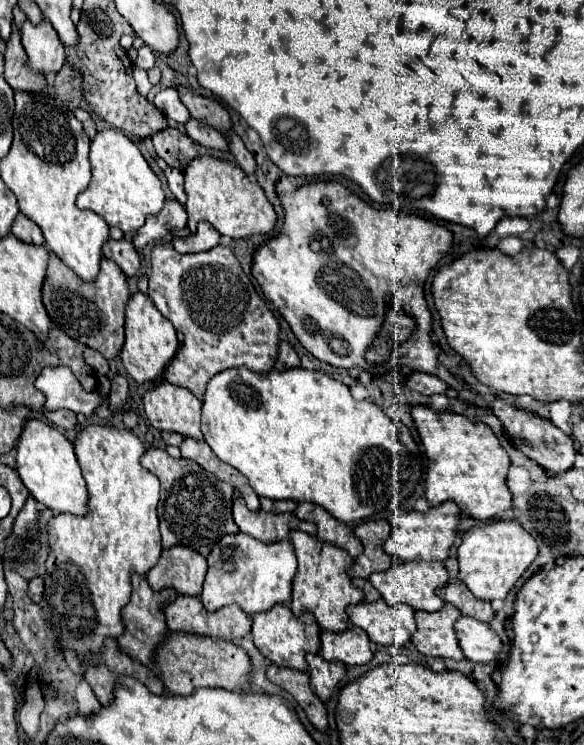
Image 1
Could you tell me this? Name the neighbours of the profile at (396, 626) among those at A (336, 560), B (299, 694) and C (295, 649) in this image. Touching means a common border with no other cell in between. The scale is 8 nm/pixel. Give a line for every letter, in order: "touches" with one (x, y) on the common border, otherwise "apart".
A: touches (351, 605)
B: apart
C: apart

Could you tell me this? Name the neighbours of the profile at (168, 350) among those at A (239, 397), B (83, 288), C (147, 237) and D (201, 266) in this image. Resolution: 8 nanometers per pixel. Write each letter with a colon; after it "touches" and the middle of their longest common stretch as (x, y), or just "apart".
A: apart
B: touches (124, 327)
C: apart
D: touches (161, 312)

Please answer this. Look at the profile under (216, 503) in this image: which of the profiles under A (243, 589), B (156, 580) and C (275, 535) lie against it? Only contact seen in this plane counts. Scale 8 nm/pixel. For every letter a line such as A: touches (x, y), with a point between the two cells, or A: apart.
A: touches (219, 541)
B: touches (187, 547)
C: touches (232, 512)

